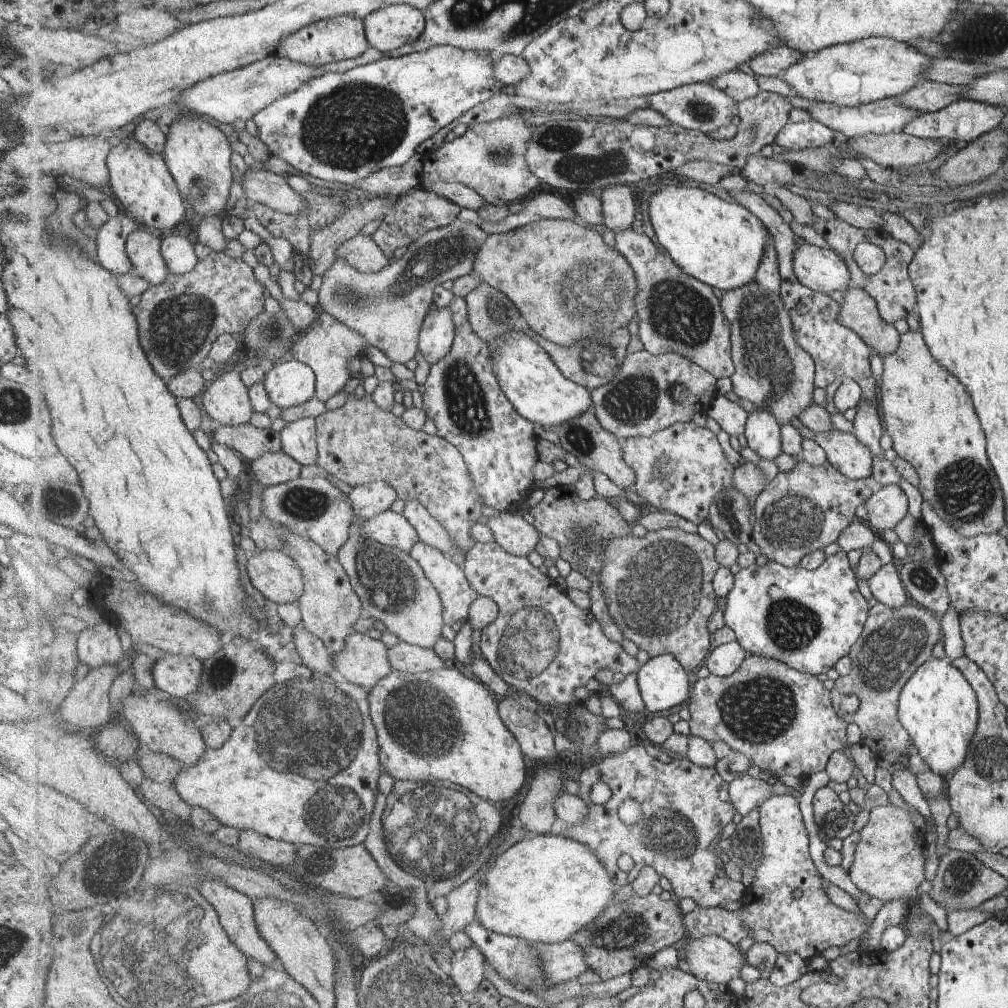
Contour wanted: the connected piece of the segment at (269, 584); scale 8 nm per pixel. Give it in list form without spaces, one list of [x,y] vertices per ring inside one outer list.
[[[282,550],[256,552],[255,556],[250,556],[248,559],[247,569],[248,576],[257,591],[277,605],[298,603],[305,592],[305,580],[303,580],[303,570],[295,558]]]

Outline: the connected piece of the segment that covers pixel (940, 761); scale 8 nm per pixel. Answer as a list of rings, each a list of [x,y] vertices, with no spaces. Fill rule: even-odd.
[[[930,656],[899,691],[899,724],[906,729],[913,746],[917,749],[917,755],[928,770],[944,780],[963,764],[974,735],[973,730],[976,730],[975,692],[965,679],[958,668],[945,662],[945,658],[937,659]]]

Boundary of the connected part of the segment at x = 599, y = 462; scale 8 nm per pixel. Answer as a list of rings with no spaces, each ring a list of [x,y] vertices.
[[[593,408],[579,418],[563,422],[556,431],[560,444],[565,447],[567,452],[575,456],[581,465],[594,469],[596,472],[602,472],[621,489],[627,488],[627,486],[634,489],[637,477],[623,458],[623,441],[603,428],[603,424],[601,424]]]

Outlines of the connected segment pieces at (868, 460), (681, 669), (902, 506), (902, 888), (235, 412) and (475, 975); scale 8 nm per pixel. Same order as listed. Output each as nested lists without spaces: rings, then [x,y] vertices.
[[[853,431],[819,432],[815,439],[827,451],[831,464],[845,476],[861,480],[873,475],[874,454]]]
[[[671,654],[650,657],[638,672],[647,711],[665,712],[689,702],[691,680],[686,668]]]
[[[882,486],[866,502],[869,512],[867,523],[876,535],[892,530],[906,516],[907,507],[906,494],[899,486]]]
[[[892,804],[885,806],[873,806],[868,815],[868,822],[859,831],[860,840],[855,847],[854,862],[847,871],[852,882],[866,894],[868,898],[873,897],[881,902],[890,900],[908,900],[910,903],[917,896],[917,891],[923,880],[923,860],[921,858],[921,840],[923,836],[917,834],[919,830],[911,826],[909,822],[911,814],[907,812],[889,812],[889,808],[895,808]]]
[[[240,369],[221,373],[221,376],[217,376],[204,393],[203,404],[216,424],[241,426],[242,424],[249,424],[253,418],[254,408],[250,398],[250,390],[243,382]]]
[[[477,944],[471,948],[456,951],[450,960],[450,974],[463,996],[472,996],[485,979],[487,958]]]

